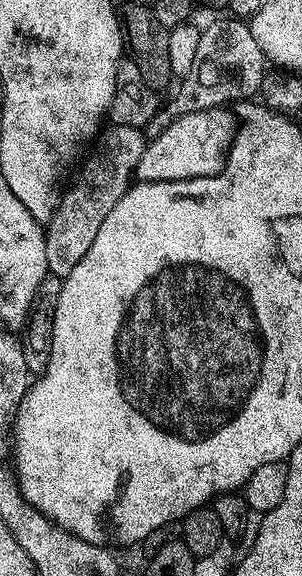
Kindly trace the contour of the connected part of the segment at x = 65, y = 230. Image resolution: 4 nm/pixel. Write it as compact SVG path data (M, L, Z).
M110 125L108 129L100 135L101 147L90 156L89 163L82 168L81 175L77 178L77 183L62 193L57 215L45 230L47 268L52 277L63 280L71 276L75 264L79 264L79 260L87 256L91 244L95 244L95 236L103 225L103 220L107 220L107 212L111 212L111 208L119 204L119 200L129 191L134 181L136 165L143 156L147 138L135 126Z

